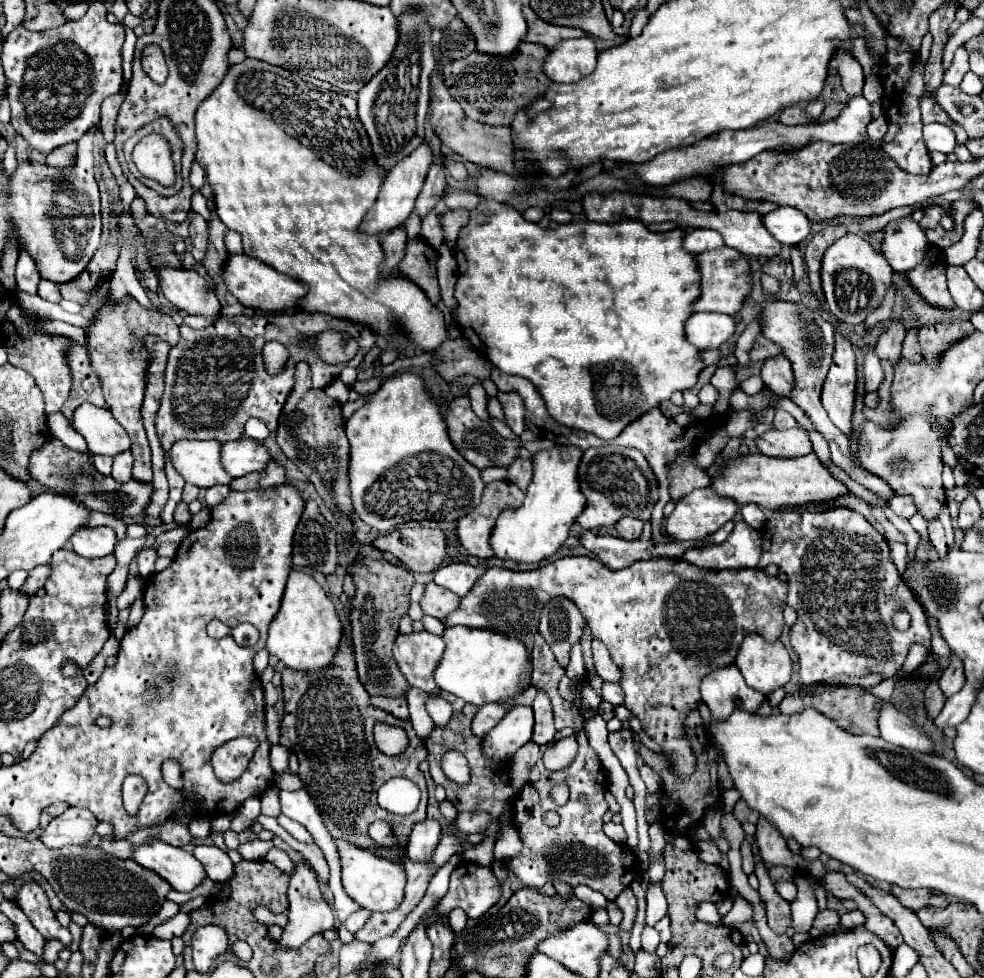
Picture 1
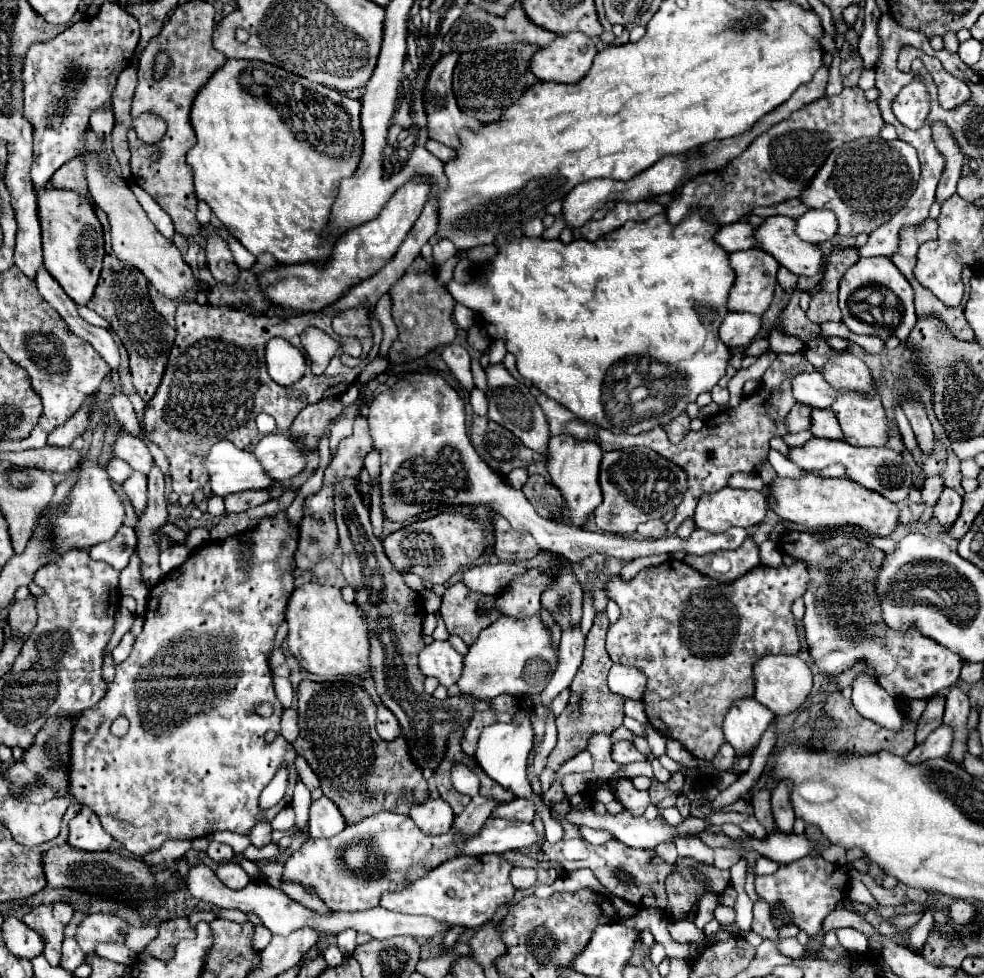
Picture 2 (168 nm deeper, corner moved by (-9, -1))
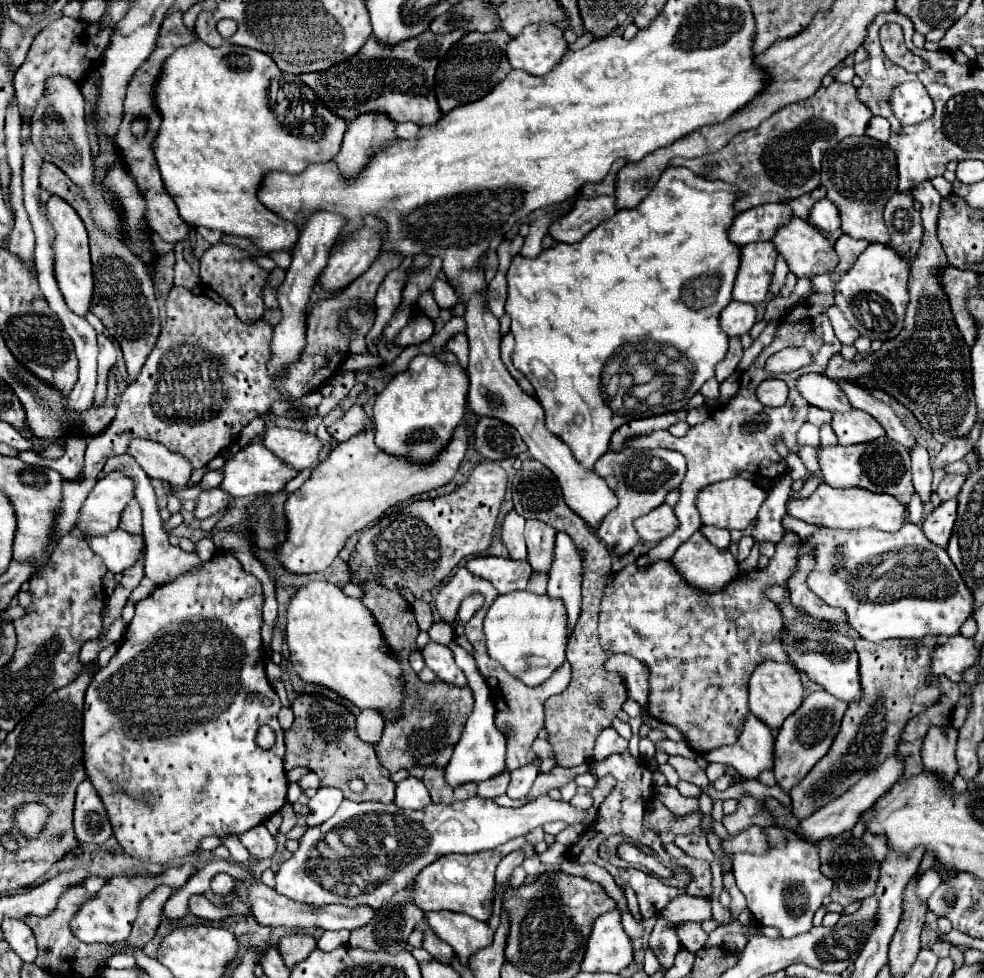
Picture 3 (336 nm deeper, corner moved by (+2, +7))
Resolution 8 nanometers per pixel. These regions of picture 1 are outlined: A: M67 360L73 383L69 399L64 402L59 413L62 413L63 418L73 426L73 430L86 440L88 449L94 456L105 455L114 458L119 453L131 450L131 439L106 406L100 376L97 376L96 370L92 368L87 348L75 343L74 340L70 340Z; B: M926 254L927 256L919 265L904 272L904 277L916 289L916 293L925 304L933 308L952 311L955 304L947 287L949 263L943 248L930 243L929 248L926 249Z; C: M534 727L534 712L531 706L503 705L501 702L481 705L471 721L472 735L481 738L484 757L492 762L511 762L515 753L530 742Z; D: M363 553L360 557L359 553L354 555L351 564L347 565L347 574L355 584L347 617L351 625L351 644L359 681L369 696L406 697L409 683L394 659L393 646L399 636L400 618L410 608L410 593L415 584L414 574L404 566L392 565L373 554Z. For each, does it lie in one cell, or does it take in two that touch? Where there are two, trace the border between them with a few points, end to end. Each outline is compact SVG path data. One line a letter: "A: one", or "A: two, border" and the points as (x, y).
A: two, border (105, 406), (83, 402), (72, 414), (72, 424)
B: one
C: two, border (508, 707), (499, 721), (480, 737)
D: one

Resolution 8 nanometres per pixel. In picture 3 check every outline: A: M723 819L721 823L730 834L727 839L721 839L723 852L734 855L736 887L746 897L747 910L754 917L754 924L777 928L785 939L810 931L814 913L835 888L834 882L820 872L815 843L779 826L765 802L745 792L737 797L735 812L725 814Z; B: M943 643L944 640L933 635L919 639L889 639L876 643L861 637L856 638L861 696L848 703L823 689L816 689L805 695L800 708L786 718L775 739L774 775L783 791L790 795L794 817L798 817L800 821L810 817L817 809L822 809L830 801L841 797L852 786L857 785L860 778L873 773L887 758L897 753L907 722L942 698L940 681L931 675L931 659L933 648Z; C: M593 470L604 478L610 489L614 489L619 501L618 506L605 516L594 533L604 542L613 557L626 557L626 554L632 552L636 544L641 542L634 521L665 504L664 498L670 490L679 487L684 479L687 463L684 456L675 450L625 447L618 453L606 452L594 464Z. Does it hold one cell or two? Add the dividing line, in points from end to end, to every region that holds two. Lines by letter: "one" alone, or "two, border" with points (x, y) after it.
A: two, border (730, 835), (755, 825), (763, 832), (768, 845), (761, 854), (740, 851), (734, 855)
B: two, border (849, 703), (843, 713), (839, 729), (830, 747), (789, 792)
C: one

